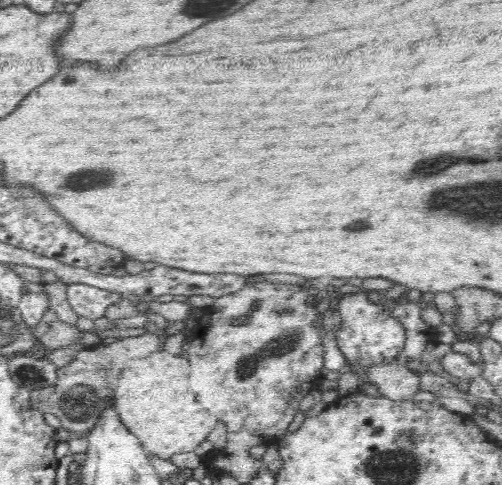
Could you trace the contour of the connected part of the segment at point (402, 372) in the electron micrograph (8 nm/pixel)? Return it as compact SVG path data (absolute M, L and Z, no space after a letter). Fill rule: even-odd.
M403 352L389 363L370 365L364 369L365 380L376 384L381 396L390 400L407 401L418 392L420 377L406 367Z

